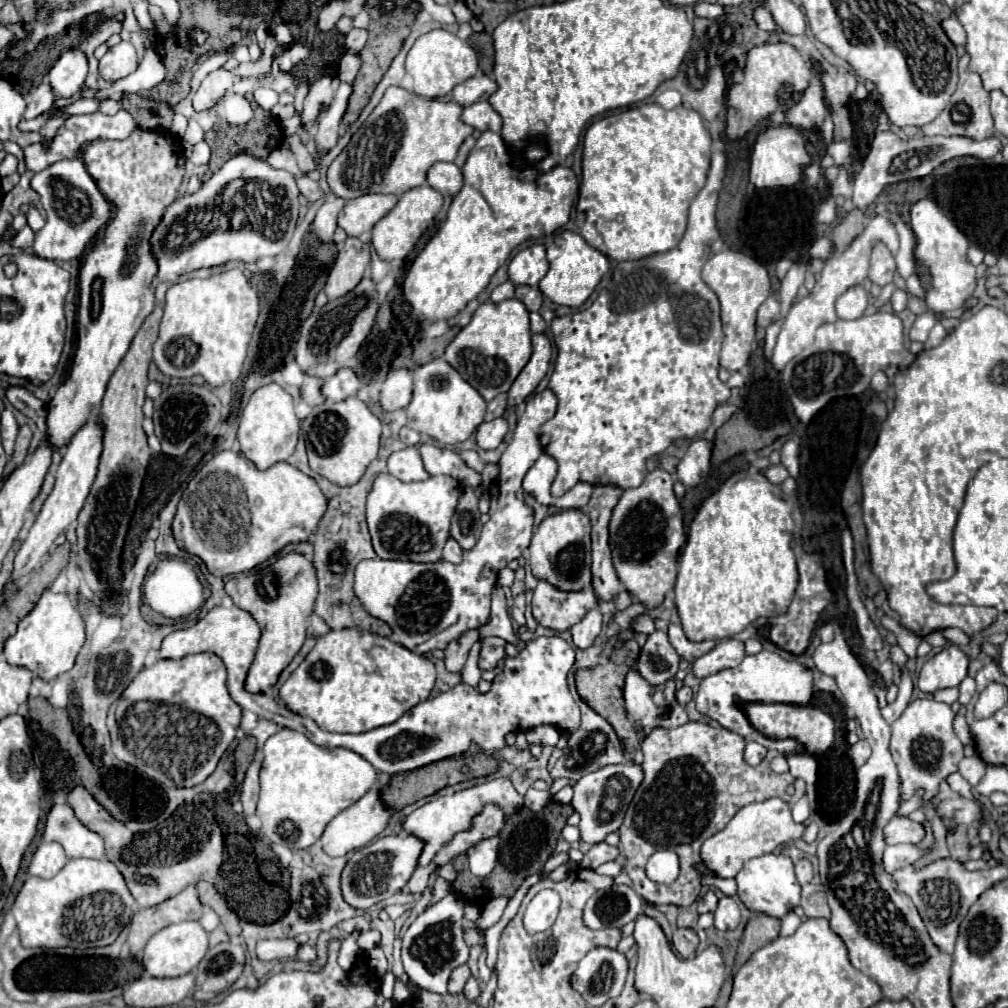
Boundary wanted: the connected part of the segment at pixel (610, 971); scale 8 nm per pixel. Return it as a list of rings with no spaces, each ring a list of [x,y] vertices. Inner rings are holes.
[[[596,946],[580,960],[576,972],[572,974],[572,988],[578,990],[590,1006],[602,1006],[606,1000],[616,998],[622,992],[626,974],[628,974],[628,960],[622,952],[608,946]]]

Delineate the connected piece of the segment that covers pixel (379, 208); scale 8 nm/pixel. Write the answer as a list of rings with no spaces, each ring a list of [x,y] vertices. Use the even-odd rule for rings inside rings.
[[[366,194],[348,200],[344,204],[344,210],[338,214],[338,226],[348,236],[360,236],[364,232],[370,232],[374,224],[394,208],[396,202],[396,196],[386,194]]]

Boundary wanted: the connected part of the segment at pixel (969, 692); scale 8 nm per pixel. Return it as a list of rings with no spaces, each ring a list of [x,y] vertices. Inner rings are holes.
[[[966,676],[962,682],[960,682],[960,698],[958,698],[958,702],[960,704],[968,704],[970,702],[970,698],[974,696],[974,692],[976,692],[976,682],[974,682],[974,678],[970,678],[970,676]]]

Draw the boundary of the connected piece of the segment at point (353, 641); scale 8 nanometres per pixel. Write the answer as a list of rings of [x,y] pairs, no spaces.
[[[344,628],[330,630],[328,634],[318,638],[306,660],[292,672],[292,676],[280,688],[280,698],[292,712],[312,718],[322,730],[360,734],[396,722],[404,712],[408,712],[412,706],[430,696],[434,680],[436,668],[426,656],[400,646],[390,638],[372,632],[362,632],[360,628]]]

